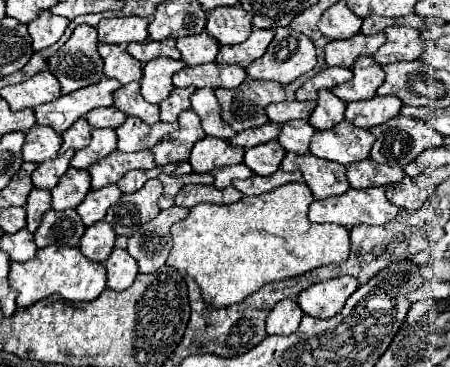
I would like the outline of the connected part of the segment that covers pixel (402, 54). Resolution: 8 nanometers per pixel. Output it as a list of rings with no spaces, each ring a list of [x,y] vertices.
[[[388,26],[388,30],[384,30],[384,32],[386,32],[386,42],[374,54],[374,60],[380,66],[390,64],[390,62],[416,60],[430,46],[430,42],[426,38],[422,38],[420,32],[414,28]]]

